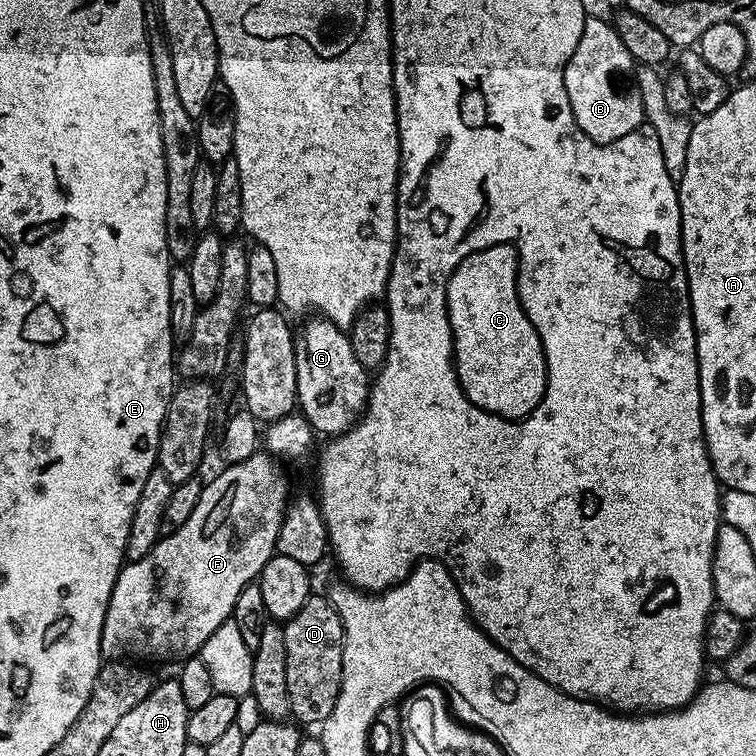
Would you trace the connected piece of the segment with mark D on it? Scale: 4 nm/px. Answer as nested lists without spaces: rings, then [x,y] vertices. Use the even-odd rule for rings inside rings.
[[[312,594],[297,613],[283,621],[282,627],[286,638],[286,694],[290,698],[291,715],[297,716],[295,719],[301,725],[323,725],[324,720],[330,718],[330,710],[334,710],[334,702],[338,702],[338,694],[344,677],[342,674],[342,654],[344,653],[342,618],[327,595]]]

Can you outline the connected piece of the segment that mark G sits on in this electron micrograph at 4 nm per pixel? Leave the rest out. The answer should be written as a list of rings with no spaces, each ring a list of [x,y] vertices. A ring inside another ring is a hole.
[[[308,318],[304,329],[299,329],[296,341],[296,373],[298,374],[298,390],[296,403],[299,415],[305,416],[313,433],[324,435],[324,438],[341,436],[343,432],[355,426],[356,421],[364,415],[368,407],[368,393],[370,391],[370,372],[354,358],[354,350],[350,350],[348,333],[334,322],[323,318]]]

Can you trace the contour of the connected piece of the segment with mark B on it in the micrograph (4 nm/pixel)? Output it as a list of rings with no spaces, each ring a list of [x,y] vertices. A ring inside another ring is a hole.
[[[585,16],[582,38],[578,38],[578,46],[574,46],[574,54],[570,54],[564,67],[564,85],[578,126],[594,143],[616,146],[619,140],[626,139],[628,135],[629,139],[645,123],[639,92],[623,92],[616,85],[616,76],[623,72],[631,73],[633,68],[632,55],[630,50],[626,50],[622,38],[618,38],[615,23]]]

